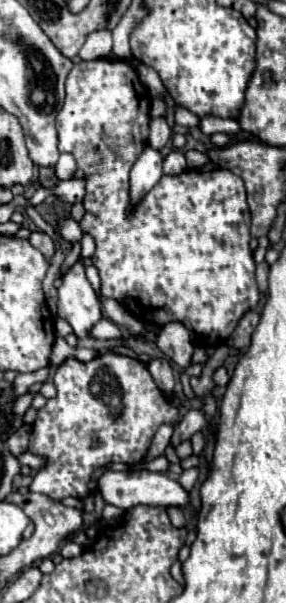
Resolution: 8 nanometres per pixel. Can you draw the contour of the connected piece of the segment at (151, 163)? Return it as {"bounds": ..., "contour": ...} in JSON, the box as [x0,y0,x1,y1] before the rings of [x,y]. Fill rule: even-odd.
{"bounds":[131,147,163,205],"contour":[[[147,147],[141,153],[141,157],[135,161],[131,169],[131,203],[133,205],[137,205],[141,197],[145,197],[145,193],[149,193],[149,189],[153,189],[157,181],[163,177],[161,163],[163,163],[161,153],[151,147]]]}

